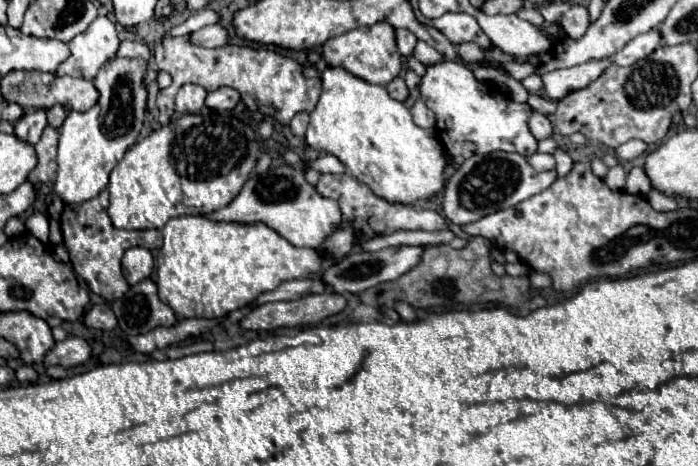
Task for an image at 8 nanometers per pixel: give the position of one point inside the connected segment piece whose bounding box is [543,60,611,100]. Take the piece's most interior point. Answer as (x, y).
(558, 84)

